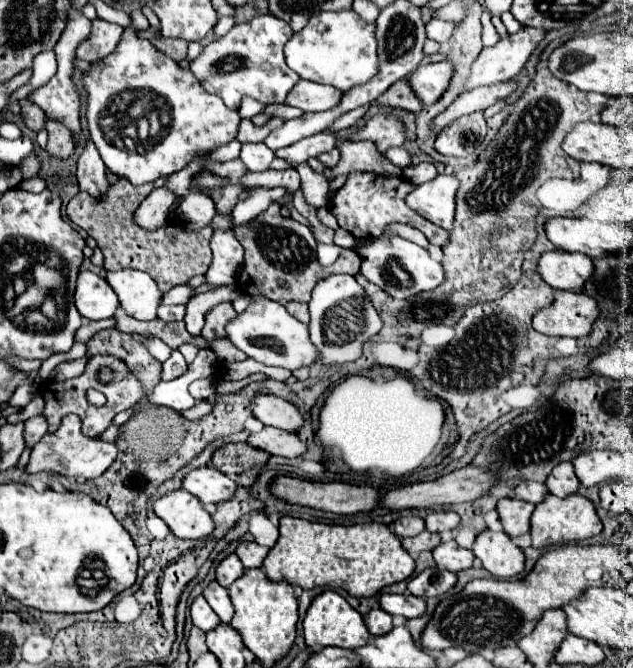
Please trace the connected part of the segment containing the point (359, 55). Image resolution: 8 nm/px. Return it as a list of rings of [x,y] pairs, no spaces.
[[[330,11],[310,17],[308,25],[286,43],[284,55],[288,67],[302,79],[334,85],[344,93],[354,85],[366,83],[378,71],[374,25],[360,19],[354,11]]]

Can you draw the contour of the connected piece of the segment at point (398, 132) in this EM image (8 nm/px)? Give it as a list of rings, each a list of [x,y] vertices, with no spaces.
[[[386,113],[374,115],[372,119],[368,119],[368,123],[350,137],[350,141],[364,141],[370,139],[376,143],[376,147],[380,149],[380,153],[386,153],[388,147],[394,145],[402,145],[404,143],[404,129],[402,123]]]

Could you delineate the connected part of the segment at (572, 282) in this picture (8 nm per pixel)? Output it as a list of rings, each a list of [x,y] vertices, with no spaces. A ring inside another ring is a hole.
[[[544,251],[536,263],[538,275],[552,289],[582,291],[584,281],[592,275],[592,259],[582,253],[566,251]]]

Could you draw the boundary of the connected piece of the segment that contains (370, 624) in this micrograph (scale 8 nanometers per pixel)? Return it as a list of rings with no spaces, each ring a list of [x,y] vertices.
[[[380,607],[370,609],[366,613],[366,617],[364,617],[364,623],[366,623],[366,627],[368,627],[368,631],[372,635],[384,635],[384,633],[388,633],[394,627],[392,625],[392,615],[388,615],[386,611],[382,611]]]

